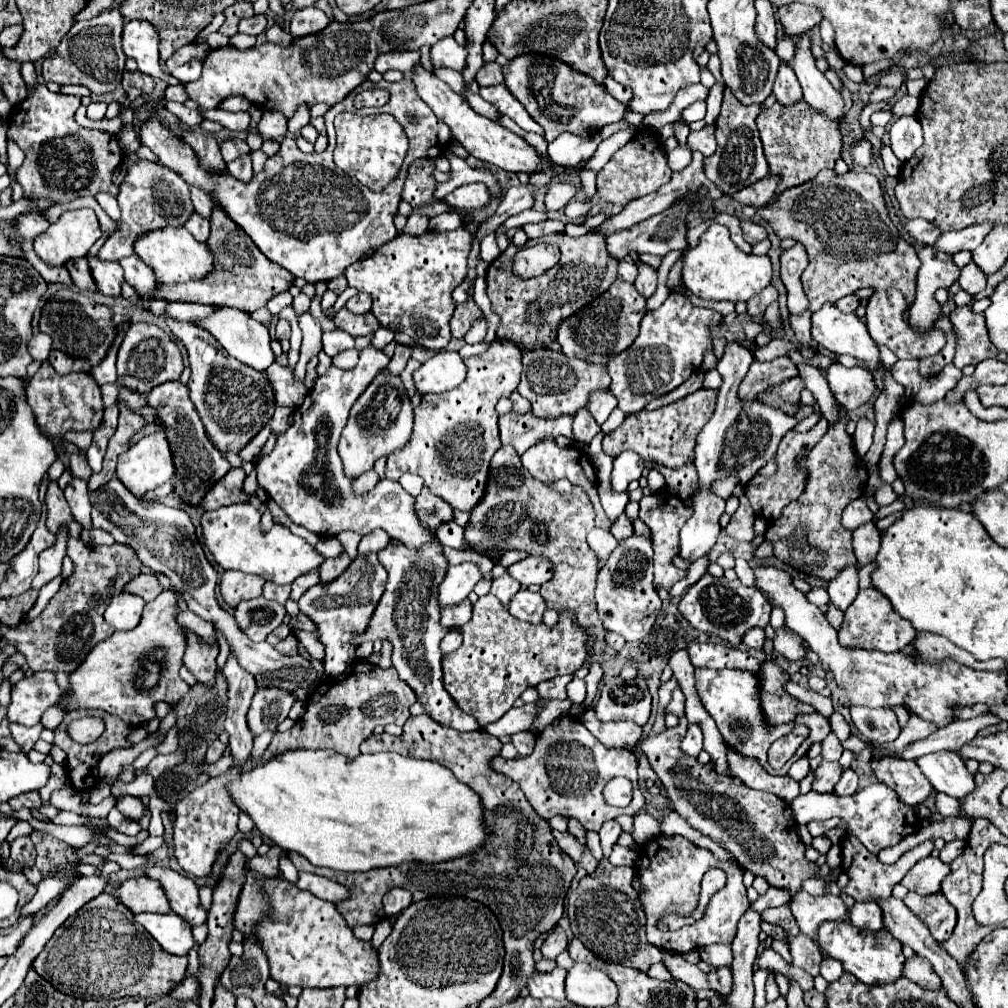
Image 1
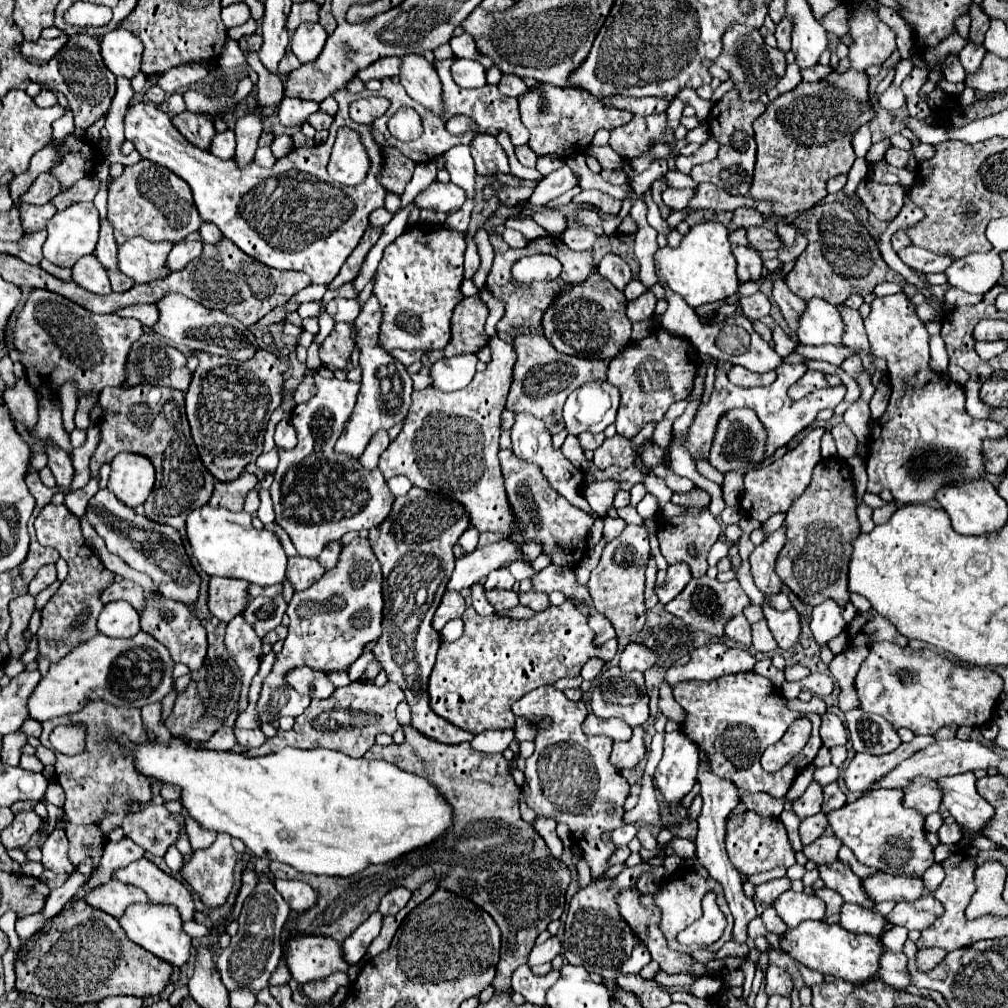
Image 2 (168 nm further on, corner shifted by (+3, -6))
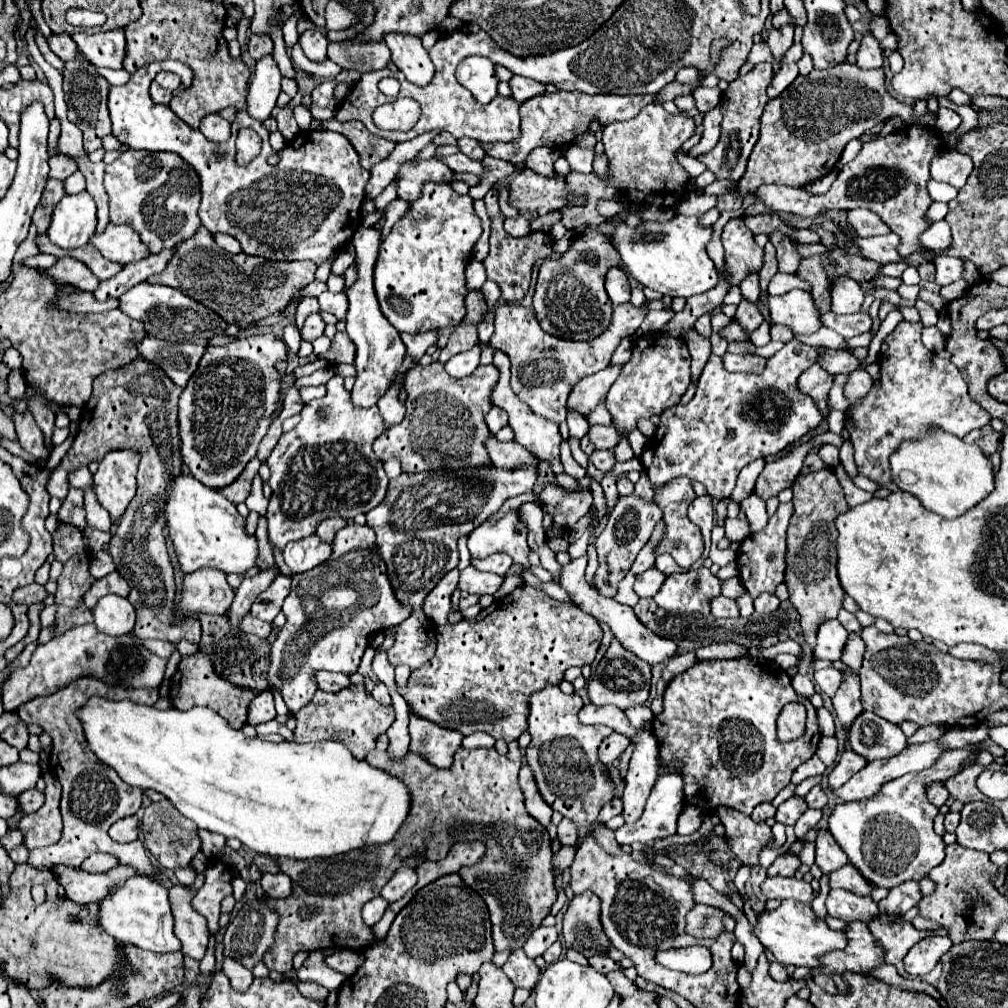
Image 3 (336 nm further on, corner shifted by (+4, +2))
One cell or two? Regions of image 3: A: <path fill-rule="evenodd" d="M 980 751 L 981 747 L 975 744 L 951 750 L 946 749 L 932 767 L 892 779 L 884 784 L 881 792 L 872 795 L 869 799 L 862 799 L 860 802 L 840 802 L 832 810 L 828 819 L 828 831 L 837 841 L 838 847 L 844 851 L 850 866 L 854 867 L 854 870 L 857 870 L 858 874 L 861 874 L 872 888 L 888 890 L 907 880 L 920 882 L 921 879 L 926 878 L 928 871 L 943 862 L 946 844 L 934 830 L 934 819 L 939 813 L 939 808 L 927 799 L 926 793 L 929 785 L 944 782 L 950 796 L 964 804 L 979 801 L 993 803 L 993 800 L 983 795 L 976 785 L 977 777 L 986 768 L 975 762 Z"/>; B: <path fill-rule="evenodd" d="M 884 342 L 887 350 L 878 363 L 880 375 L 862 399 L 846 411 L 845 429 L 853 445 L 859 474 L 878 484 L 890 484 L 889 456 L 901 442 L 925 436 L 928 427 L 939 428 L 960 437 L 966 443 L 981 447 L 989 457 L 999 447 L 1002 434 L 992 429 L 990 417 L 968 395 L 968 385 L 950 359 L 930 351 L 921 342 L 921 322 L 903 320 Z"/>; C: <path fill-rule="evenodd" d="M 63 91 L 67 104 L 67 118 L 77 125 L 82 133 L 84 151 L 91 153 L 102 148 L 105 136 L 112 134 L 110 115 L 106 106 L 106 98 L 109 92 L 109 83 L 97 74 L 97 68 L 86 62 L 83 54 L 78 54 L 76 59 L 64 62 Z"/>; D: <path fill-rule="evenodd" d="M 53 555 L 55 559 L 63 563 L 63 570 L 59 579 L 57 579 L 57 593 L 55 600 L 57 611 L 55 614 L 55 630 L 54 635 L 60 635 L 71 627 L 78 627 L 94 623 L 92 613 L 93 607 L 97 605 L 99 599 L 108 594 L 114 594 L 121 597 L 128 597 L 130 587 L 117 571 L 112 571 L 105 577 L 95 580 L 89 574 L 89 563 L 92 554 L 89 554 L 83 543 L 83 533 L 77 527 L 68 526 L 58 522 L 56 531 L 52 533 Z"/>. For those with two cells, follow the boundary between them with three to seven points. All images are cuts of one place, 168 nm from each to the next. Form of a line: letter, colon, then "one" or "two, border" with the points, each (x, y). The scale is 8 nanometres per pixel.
A: two, border (976, 762), (966, 765), (944, 782)
B: two, border (988, 424), (986, 423), (978, 428), (971, 429), (961, 437)
C: one
D: two, border (96, 580), (82, 595), (81, 600), (81, 603), (91, 610)

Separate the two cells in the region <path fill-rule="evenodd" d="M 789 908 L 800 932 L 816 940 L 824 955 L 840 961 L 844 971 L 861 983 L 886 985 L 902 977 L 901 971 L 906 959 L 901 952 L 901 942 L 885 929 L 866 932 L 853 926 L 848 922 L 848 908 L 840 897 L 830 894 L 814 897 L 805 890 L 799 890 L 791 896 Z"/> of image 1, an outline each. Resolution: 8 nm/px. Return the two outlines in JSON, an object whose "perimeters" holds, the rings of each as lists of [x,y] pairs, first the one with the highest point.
{"perimeters":[[[[799,890],[791,896],[789,908],[800,932],[811,940],[817,939],[818,925],[825,921],[848,922],[848,908],[835,895],[814,897],[805,890]]],[[[843,920],[825,921],[818,925],[816,942],[824,955],[840,961],[846,973],[865,985],[886,985],[902,977],[901,971],[906,960],[901,952],[902,944],[885,929],[866,932]]]]}

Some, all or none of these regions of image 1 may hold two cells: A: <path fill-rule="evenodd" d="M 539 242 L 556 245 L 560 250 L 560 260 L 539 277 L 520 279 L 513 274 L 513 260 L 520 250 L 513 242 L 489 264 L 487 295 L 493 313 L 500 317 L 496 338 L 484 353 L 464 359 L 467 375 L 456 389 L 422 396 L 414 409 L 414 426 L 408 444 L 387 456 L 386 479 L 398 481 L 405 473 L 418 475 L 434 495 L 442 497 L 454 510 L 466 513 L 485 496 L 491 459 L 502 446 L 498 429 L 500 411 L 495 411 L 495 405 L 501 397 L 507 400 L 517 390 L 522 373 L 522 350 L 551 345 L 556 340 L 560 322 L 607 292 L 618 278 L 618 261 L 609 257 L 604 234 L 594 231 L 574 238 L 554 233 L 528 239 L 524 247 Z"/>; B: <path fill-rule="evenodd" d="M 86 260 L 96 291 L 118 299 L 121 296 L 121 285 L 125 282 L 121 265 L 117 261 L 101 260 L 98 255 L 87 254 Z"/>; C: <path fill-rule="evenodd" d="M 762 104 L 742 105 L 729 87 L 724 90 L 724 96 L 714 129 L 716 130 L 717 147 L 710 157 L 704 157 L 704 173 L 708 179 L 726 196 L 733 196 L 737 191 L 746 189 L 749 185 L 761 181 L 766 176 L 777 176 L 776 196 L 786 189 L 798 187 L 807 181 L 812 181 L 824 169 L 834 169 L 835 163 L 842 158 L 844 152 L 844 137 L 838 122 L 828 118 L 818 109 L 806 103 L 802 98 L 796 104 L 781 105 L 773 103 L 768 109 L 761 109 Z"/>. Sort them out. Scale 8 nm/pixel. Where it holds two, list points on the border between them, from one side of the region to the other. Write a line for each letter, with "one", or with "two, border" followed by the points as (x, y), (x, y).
A: two, border (496, 338), (512, 340), (523, 348)
B: one
C: two, border (762, 110), (755, 117), (755, 123), (768, 165), (768, 175)

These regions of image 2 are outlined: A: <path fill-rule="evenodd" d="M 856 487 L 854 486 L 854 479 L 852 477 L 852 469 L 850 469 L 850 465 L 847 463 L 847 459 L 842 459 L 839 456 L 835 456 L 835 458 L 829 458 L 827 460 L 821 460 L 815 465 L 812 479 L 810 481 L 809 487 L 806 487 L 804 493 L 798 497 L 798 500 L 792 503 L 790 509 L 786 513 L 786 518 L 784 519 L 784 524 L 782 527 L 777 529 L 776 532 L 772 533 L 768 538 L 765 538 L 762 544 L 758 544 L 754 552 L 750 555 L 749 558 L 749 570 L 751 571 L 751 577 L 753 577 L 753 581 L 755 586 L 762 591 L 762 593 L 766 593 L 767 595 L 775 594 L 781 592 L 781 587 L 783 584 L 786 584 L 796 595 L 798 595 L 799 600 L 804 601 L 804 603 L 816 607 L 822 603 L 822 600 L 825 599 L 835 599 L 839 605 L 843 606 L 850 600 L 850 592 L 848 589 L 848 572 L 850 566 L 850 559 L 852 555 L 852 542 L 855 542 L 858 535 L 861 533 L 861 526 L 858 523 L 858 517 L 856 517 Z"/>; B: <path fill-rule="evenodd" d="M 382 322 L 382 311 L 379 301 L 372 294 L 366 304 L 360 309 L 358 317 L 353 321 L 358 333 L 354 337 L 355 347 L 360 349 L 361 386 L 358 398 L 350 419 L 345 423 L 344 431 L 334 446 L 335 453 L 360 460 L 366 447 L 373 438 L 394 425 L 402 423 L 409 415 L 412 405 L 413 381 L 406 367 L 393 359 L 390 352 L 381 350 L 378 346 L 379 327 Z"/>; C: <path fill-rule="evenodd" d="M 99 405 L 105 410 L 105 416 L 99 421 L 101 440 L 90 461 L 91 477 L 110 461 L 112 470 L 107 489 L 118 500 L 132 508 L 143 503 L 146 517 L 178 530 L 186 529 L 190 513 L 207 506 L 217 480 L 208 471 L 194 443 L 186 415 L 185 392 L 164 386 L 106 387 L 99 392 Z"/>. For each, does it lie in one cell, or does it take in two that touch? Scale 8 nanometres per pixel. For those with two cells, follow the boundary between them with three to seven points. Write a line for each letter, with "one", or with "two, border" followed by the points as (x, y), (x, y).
A: two, border (784, 526), (785, 542), (779, 550), (774, 563), (775, 573), (783, 583)
B: one
C: two, border (111, 462), (119, 452), (125, 450), (143, 454), (153, 465), (155, 480), (143, 503)

